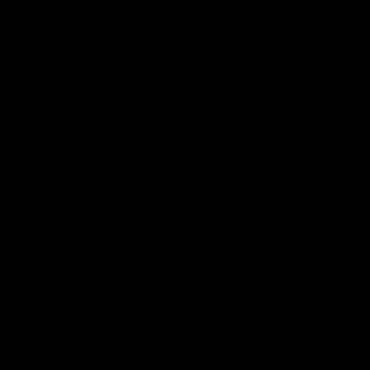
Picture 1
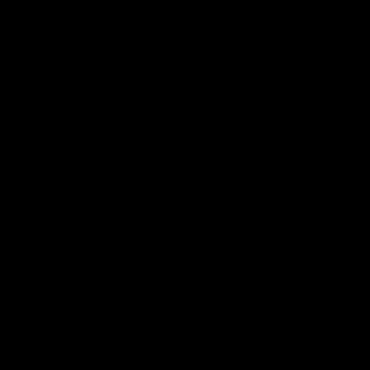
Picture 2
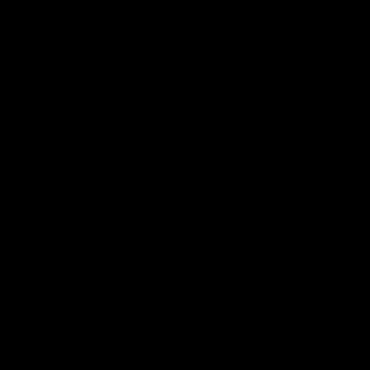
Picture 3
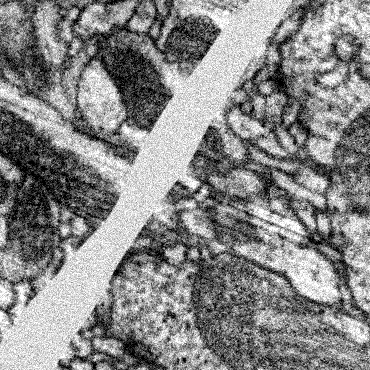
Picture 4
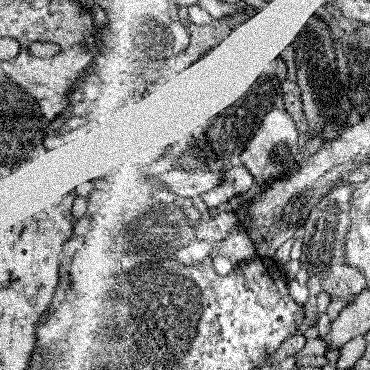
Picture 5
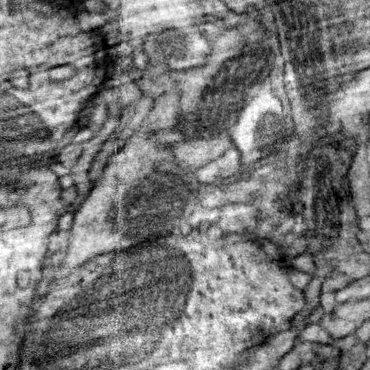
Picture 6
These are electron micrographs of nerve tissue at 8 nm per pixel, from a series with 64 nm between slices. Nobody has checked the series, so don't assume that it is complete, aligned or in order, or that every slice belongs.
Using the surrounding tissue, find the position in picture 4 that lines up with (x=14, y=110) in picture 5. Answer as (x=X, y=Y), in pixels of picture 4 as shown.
(x=361, y=146)

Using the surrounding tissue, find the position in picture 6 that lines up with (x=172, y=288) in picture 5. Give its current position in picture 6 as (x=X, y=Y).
(x=165, y=262)

